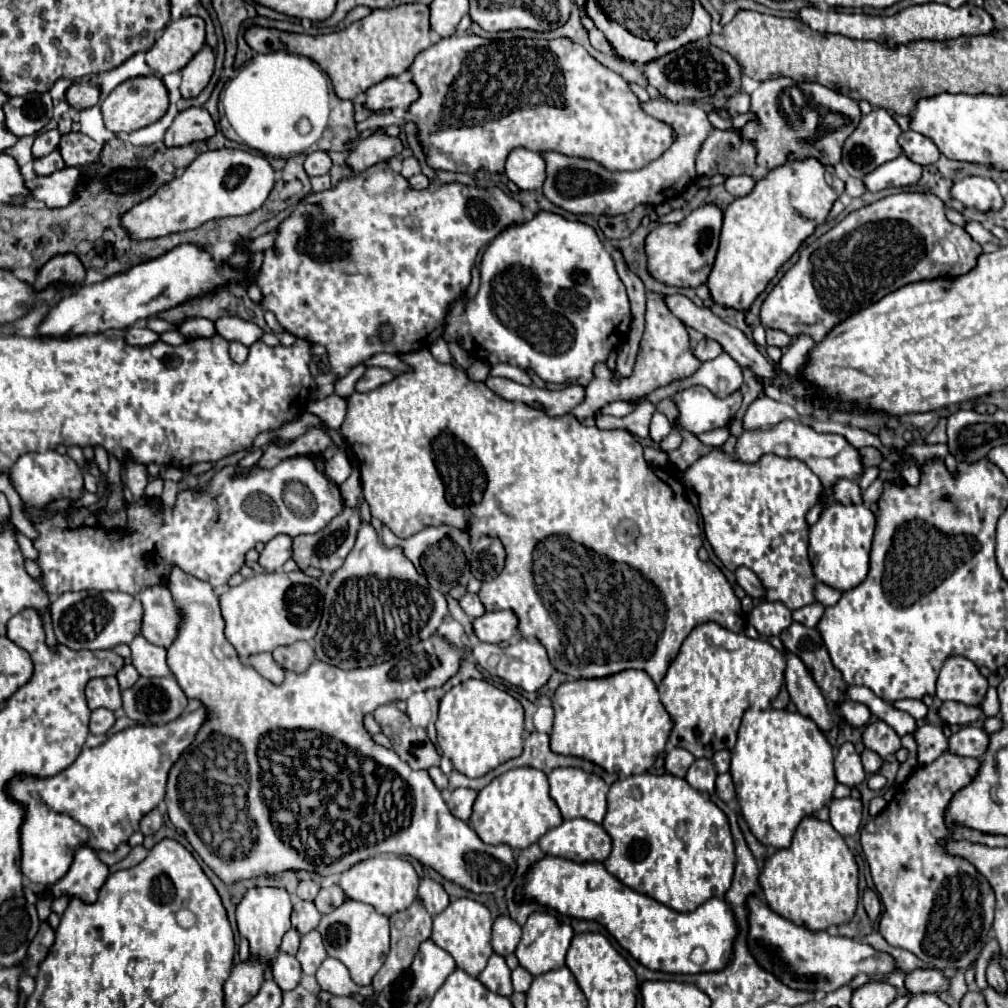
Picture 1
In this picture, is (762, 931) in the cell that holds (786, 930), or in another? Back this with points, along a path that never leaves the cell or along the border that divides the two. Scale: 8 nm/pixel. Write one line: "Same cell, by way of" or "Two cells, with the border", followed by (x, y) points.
Same cell, by way of (772, 926)

